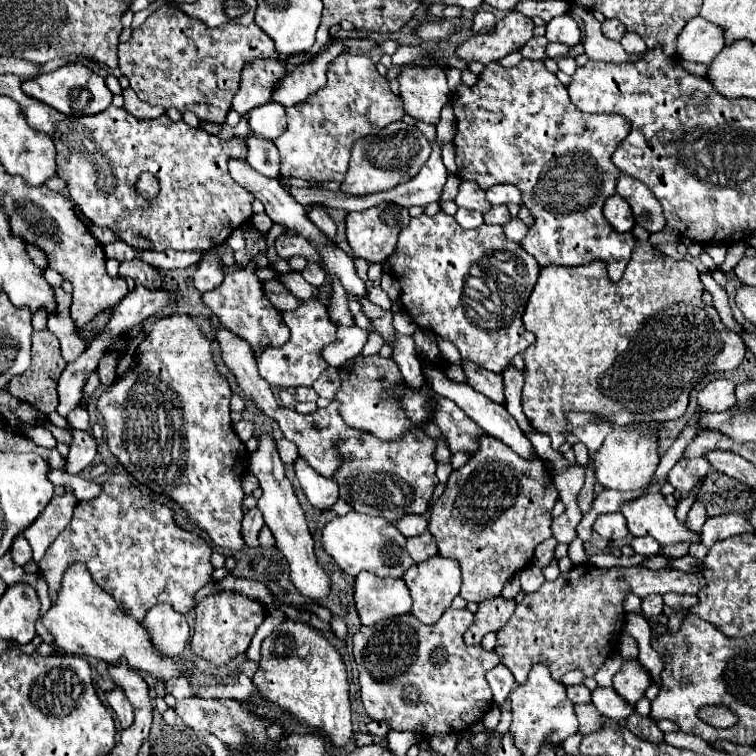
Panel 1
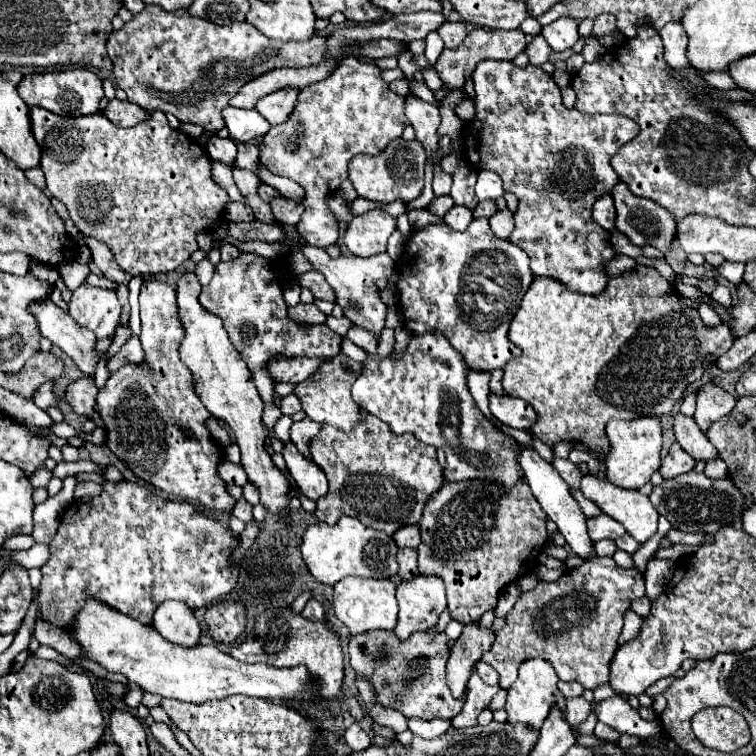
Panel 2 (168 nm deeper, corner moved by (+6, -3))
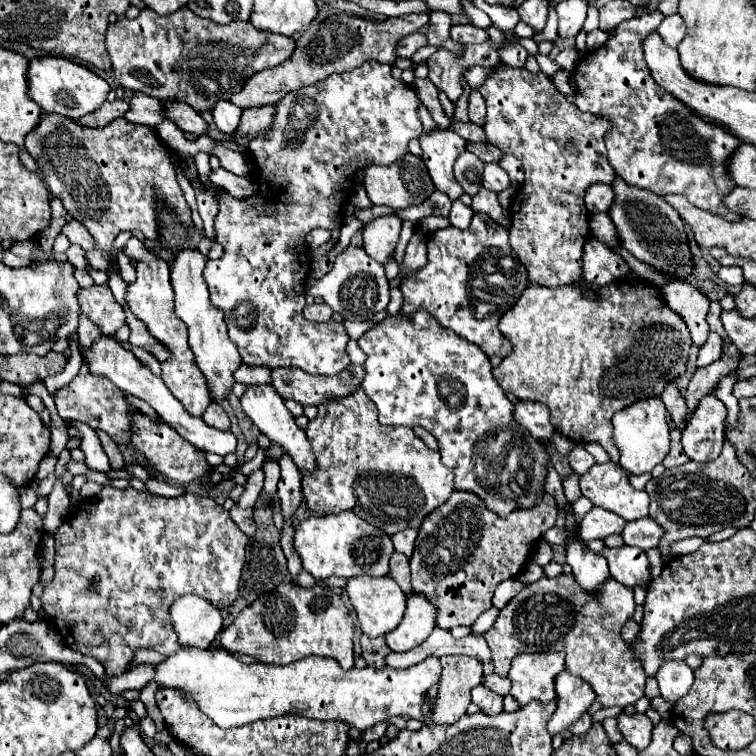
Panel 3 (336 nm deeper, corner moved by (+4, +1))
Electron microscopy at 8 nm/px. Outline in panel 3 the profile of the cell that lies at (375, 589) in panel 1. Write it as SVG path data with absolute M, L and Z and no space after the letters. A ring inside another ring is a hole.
M354 576L346 582L346 594L358 614L362 632L370 638L392 632L400 624L404 610L406 610L406 594L400 590L400 586L390 576L384 576L384 578Z

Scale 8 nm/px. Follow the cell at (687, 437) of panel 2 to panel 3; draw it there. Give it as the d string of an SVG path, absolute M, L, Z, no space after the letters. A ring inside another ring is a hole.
M668 384L668 388L664 388L664 396L662 396L662 402L664 406L668 408L676 428L682 432L686 428L686 422L688 422L688 406L686 406L686 400L682 398L680 390L676 388L676 384Z

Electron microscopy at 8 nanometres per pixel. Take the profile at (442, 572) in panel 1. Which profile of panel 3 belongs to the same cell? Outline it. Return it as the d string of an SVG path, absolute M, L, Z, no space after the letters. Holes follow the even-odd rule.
M410 594L402 622L386 634L386 644L394 652L408 652L422 644L436 628L436 606L422 594Z

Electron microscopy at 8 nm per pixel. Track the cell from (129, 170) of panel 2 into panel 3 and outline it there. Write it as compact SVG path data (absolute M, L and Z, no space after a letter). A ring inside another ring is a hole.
M44 112L40 116L40 124L26 136L26 150L36 160L38 168L40 168L40 176L46 182L52 196L60 198L64 208L68 210L68 214L74 220L80 220L88 228L88 232L94 236L100 252L86 254L86 260L88 260L90 268L94 268L94 270L110 272L114 268L116 274L120 272L118 264L114 264L114 262L118 262L118 258L112 254L112 244L114 244L114 238L122 230L130 230L130 232L140 230L150 242L162 246L158 204L164 204L166 208L174 210L178 220L182 224L186 224L188 228L192 228L190 208L188 208L182 188L176 180L176 166L182 166L182 160L178 158L178 154L174 150L170 152L170 148L160 140L156 128L134 124L134 122L128 122L126 118L116 118L106 126L90 128L90 126L78 124L76 120Z

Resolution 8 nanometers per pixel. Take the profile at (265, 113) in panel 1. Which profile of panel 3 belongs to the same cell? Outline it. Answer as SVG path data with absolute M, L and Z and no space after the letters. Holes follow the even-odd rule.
M220 100L220 104L216 104L216 108L212 108L212 116L214 116L214 124L222 132L234 134L240 124L242 110L238 106L234 106L230 100Z

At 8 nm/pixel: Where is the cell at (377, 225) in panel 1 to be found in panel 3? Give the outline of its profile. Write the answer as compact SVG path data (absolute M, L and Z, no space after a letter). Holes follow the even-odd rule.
M380 216L366 222L362 228L362 248L370 258L384 264L386 258L394 254L396 242L400 238L400 228L402 220L398 216Z

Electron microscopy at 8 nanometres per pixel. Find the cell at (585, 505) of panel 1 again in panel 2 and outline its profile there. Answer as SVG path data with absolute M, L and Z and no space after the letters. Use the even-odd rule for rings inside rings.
M640 264L622 276L610 278L606 290L596 296L564 290L552 278L534 278L510 322L508 338L522 350L522 356L504 366L502 386L506 394L526 400L544 420L544 428L532 428L532 434L548 446L560 440L576 440L588 446L588 450L602 454L611 448L604 430L608 420L670 414L674 404L684 396L686 386L702 376L706 368L704 356L714 354L718 358L734 342L726 324L706 328L698 310L680 306L674 288L658 270Z

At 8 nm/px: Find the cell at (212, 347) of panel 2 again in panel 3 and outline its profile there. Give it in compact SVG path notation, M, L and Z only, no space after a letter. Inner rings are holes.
M182 250L176 254L174 262L170 264L170 284L174 288L174 302L176 302L176 316L188 326L188 346L194 352L196 366L200 368L210 396L214 400L226 400L232 394L234 386L234 372L242 366L240 352L236 344L228 336L228 328L224 322L224 314L214 308L208 300L208 288L202 278L202 270L206 264L206 256L198 250Z

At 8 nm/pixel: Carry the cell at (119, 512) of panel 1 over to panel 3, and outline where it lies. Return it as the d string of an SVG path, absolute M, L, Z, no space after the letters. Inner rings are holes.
M130 486L124 488L124 490L102 488L102 494L98 498L84 500L80 504L80 508L74 514L70 514L62 522L62 526L56 530L54 578L48 584L44 584L44 592L40 596L42 608L48 614L50 622L56 626L56 630L62 634L62 638L66 640L68 646L72 646L78 652L82 652L86 656L92 656L98 662L102 662L108 676L118 676L118 674L126 672L136 648L154 648L160 654L170 656L170 652L174 652L180 646L178 636L172 632L172 624L168 620L168 608L170 608L172 600L176 600L178 596L198 594L198 596L204 596L204 600L208 600L210 604L216 604L216 608L226 608L236 600L238 582L240 582L244 556L246 556L246 544L248 544L248 536L236 526L236 522L230 518L230 512L224 510L220 504L216 504L212 498L194 496L190 492L186 492L182 496L176 496L176 498L166 498L166 496L154 496L154 494L148 494L148 492L142 492L142 490L134 490Z

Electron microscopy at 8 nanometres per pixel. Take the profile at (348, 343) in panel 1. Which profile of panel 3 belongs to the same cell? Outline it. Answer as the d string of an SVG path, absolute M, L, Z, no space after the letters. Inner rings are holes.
M242 364L236 370L236 380L244 384L272 384L272 368L268 366L246 366Z

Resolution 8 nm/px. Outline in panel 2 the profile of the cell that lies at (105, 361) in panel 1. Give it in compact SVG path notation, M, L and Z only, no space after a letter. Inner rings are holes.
M130 336L128 342L120 348L118 354L114 354L108 362L108 370L110 372L116 372L122 364L128 364L128 362L142 362L144 360L144 352L142 352L142 346L140 346L140 340L138 336Z

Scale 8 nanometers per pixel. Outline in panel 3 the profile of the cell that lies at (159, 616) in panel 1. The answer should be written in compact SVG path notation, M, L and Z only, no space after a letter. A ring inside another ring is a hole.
M186 594L170 606L170 620L180 644L208 648L222 628L220 610L206 600Z

